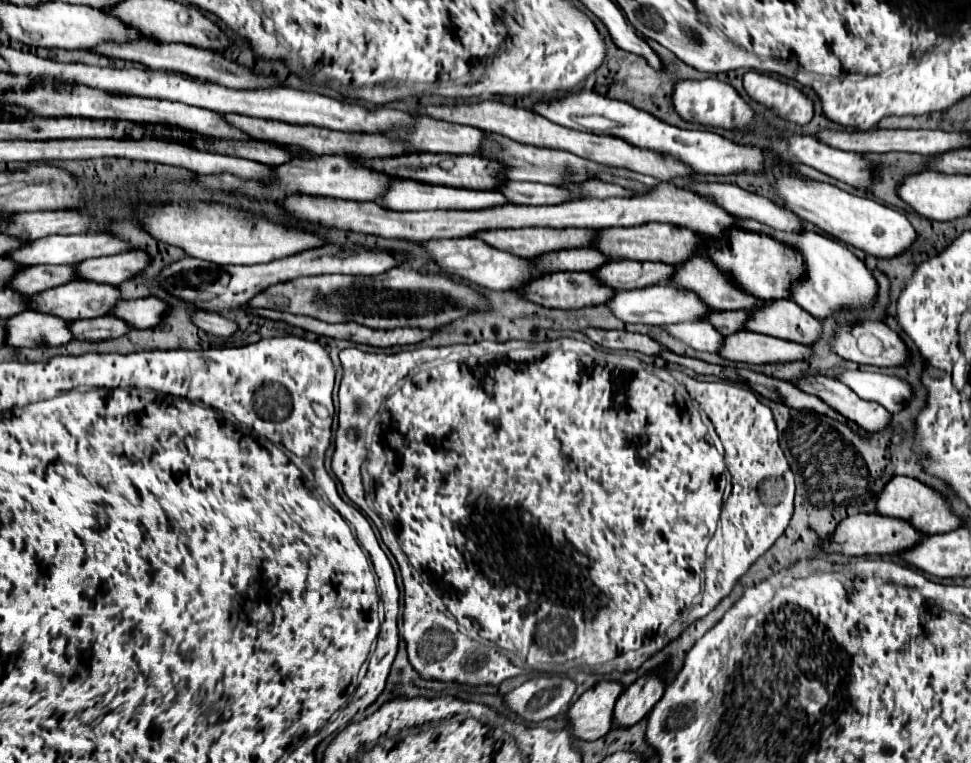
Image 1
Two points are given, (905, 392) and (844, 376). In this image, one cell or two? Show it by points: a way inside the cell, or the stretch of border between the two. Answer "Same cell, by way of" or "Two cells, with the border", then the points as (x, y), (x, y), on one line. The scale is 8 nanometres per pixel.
Same cell, by way of (875, 389)

